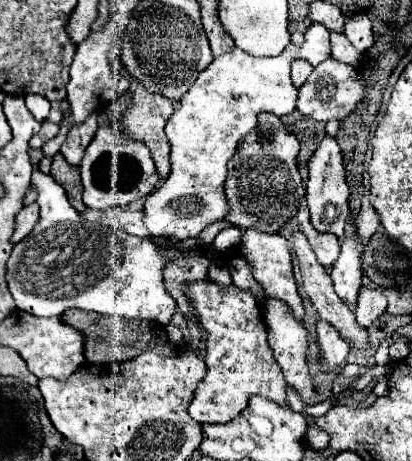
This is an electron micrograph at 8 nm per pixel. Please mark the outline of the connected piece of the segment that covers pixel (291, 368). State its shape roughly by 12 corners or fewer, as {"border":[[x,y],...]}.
{"border":[[264,300],[268,344],[284,380],[316,404],[308,332],[282,300]]}

